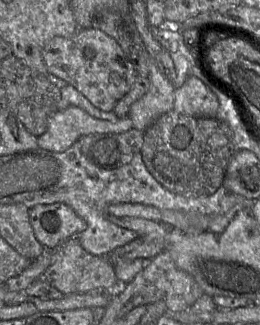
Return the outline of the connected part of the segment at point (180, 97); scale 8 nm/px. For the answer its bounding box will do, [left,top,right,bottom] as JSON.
[173,76,219,118]

